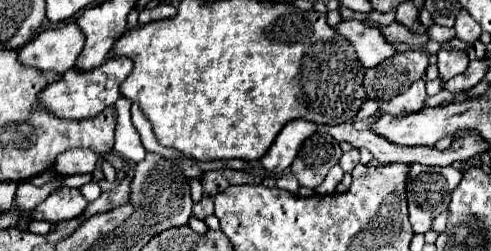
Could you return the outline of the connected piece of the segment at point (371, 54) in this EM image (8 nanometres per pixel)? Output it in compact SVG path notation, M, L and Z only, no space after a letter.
M349 20L349 22L339 22L337 26L333 26L333 30L355 48L359 62L365 68L371 68L383 62L387 56L395 54L395 48L385 42L377 26L369 26L359 20Z

